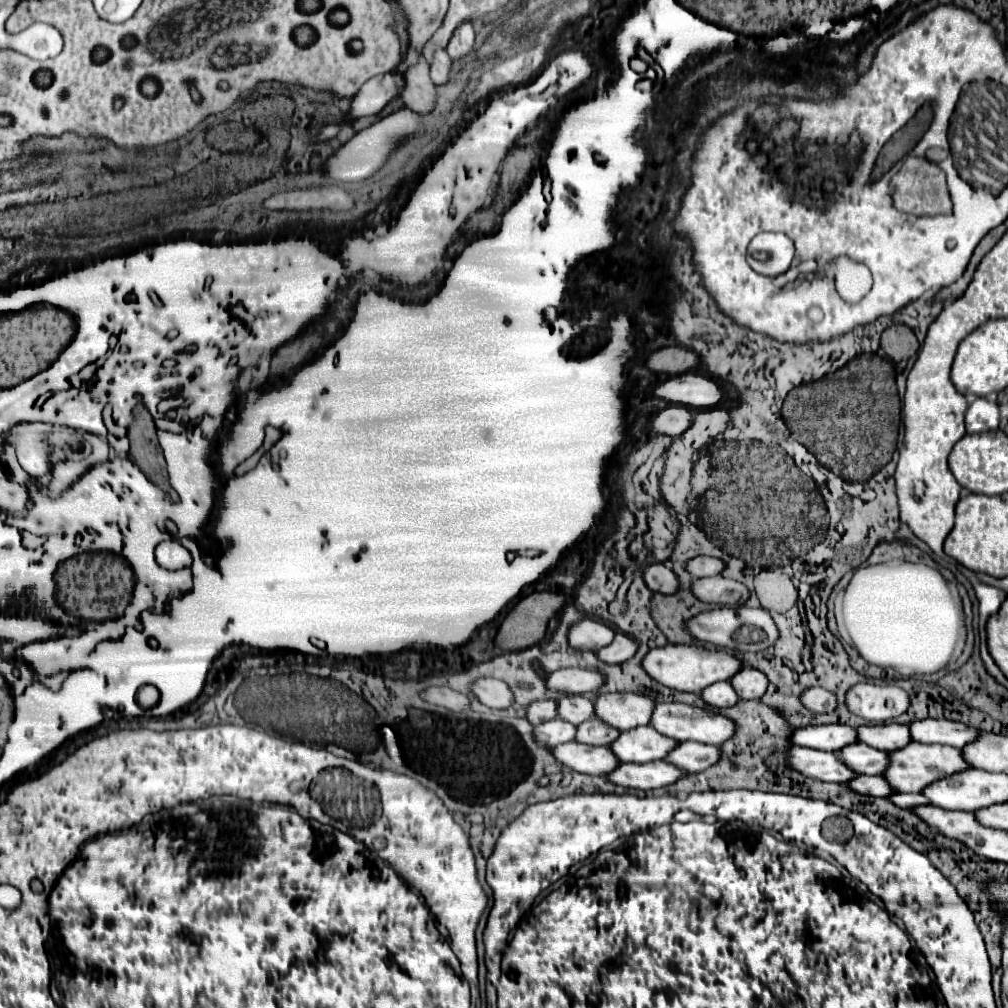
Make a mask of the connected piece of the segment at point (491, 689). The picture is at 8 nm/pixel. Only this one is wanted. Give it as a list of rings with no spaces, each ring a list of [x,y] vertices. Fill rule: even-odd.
[[[489,677],[475,679],[471,683],[471,691],[485,707],[491,709],[507,709],[513,703],[511,689],[507,687],[507,683],[499,679],[489,679]]]

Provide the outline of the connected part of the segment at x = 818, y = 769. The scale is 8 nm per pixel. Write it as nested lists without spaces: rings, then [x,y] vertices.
[[[797,745],[787,749],[787,765],[791,765],[791,769],[799,771],[801,775],[819,781],[847,783],[849,779],[855,777],[855,773],[847,765],[843,765],[835,753],[797,747]]]

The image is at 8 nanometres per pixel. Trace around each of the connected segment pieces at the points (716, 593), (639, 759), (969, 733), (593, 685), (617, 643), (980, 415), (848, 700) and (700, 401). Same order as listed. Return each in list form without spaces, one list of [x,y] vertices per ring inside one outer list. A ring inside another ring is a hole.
[[[721,575],[693,579],[691,591],[697,599],[711,603],[711,605],[735,607],[735,605],[741,605],[749,599],[749,589],[743,583],[733,581],[733,579],[725,579]]]
[[[651,725],[639,727],[639,729],[629,729],[623,731],[611,745],[609,749],[615,753],[619,761],[629,761],[629,763],[647,763],[655,759],[663,759],[677,741],[657,733]]]
[[[921,719],[909,723],[911,741],[917,743],[941,743],[963,749],[969,741],[977,737],[977,731],[965,723],[945,721],[945,719]]]
[[[557,669],[553,673],[547,675],[545,679],[545,687],[549,691],[559,691],[559,693],[567,693],[567,695],[577,695],[577,693],[597,693],[601,683],[603,683],[603,675],[595,669]]]
[[[617,631],[615,641],[611,641],[611,645],[597,651],[597,659],[603,663],[623,663],[629,657],[633,657],[635,651],[637,651],[637,643],[625,633]]]
[[[989,393],[985,397],[977,397],[969,405],[965,413],[965,425],[967,433],[981,433],[981,431],[993,431],[999,425],[998,393]]]
[[[859,683],[845,693],[845,705],[857,717],[883,723],[889,721],[883,717],[899,717],[909,709],[909,695],[897,685]]]
[[[683,373],[673,379],[657,383],[651,389],[651,395],[655,399],[675,403],[675,405],[685,405],[691,409],[697,409],[697,407],[709,409],[721,401],[723,391],[709,377],[701,377],[695,373]]]

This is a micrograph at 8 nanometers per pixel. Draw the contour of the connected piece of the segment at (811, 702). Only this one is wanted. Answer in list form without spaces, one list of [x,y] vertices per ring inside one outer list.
[[[809,687],[799,697],[801,697],[801,703],[813,713],[829,713],[837,705],[835,695],[823,687]]]

